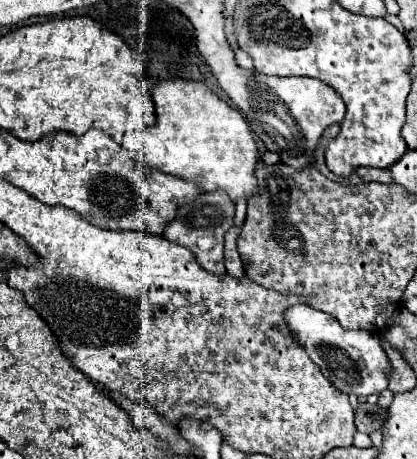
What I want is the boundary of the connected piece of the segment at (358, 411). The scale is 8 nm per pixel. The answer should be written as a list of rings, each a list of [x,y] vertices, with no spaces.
[[[360,403],[354,409],[354,423],[356,423],[356,429],[362,433],[372,433],[376,429],[382,429],[386,419],[388,419],[388,409],[380,409],[378,405]]]

